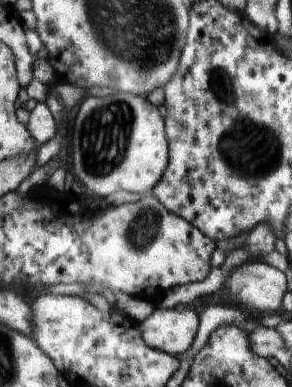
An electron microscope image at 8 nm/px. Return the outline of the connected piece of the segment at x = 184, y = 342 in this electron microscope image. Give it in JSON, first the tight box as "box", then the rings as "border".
{"box":[139,309,197,355],"border":[[[155,309],[145,321],[139,323],[141,339],[145,345],[167,355],[179,355],[189,351],[197,327],[197,317],[193,311],[175,311],[175,309]]]}

